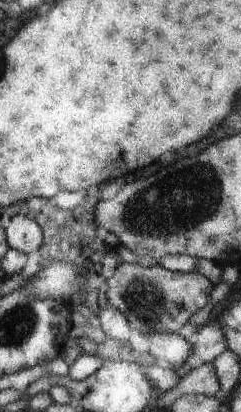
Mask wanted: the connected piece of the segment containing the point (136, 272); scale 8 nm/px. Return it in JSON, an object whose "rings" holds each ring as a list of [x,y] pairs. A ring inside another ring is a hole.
{"rings":[[[152,261],[147,267],[136,263],[120,263],[104,284],[108,306],[124,315],[130,331],[142,335],[153,332],[176,333],[192,314],[208,302],[208,295],[214,286],[201,274],[169,271]]]}

